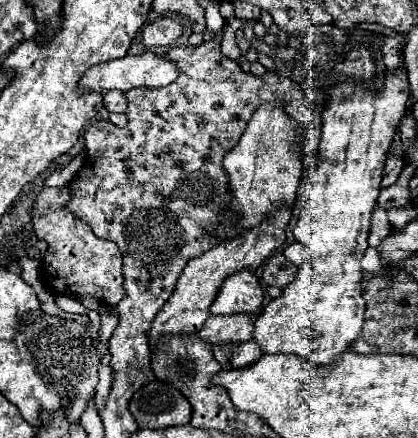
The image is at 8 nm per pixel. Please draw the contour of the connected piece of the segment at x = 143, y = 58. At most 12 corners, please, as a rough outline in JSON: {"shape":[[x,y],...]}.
{"shape":[[143,51],[105,61],[81,91],[165,87],[179,75],[165,55]]}

